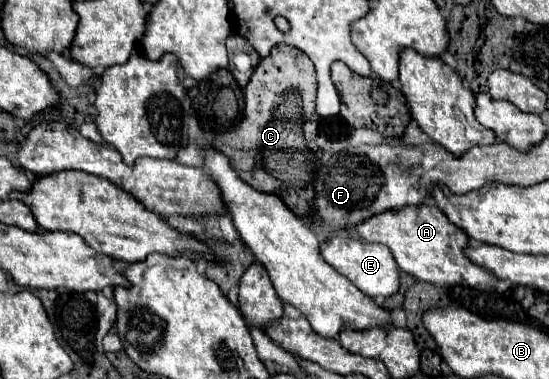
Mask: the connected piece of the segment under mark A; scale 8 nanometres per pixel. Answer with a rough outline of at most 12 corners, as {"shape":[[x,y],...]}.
{"shape":[[432,203],[354,225],[420,281],[492,292],[468,237]]}

